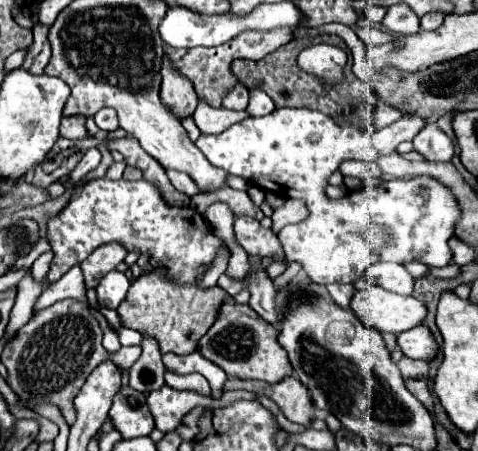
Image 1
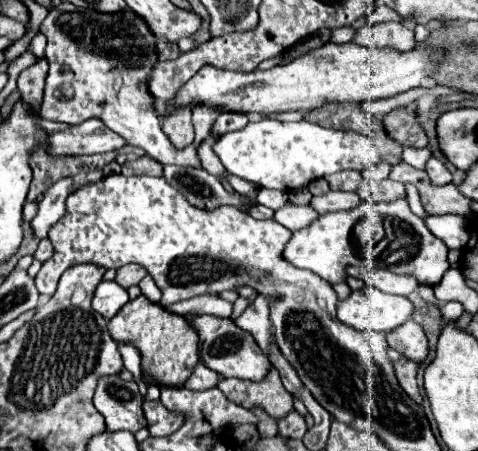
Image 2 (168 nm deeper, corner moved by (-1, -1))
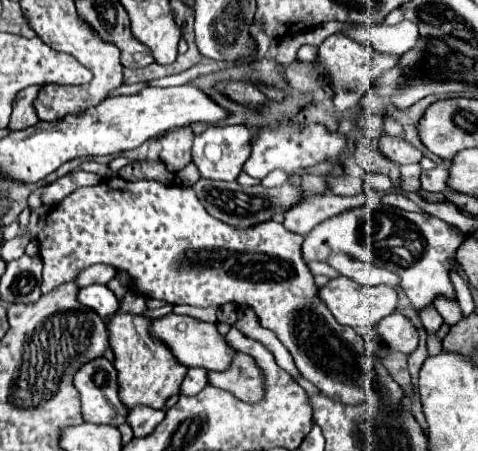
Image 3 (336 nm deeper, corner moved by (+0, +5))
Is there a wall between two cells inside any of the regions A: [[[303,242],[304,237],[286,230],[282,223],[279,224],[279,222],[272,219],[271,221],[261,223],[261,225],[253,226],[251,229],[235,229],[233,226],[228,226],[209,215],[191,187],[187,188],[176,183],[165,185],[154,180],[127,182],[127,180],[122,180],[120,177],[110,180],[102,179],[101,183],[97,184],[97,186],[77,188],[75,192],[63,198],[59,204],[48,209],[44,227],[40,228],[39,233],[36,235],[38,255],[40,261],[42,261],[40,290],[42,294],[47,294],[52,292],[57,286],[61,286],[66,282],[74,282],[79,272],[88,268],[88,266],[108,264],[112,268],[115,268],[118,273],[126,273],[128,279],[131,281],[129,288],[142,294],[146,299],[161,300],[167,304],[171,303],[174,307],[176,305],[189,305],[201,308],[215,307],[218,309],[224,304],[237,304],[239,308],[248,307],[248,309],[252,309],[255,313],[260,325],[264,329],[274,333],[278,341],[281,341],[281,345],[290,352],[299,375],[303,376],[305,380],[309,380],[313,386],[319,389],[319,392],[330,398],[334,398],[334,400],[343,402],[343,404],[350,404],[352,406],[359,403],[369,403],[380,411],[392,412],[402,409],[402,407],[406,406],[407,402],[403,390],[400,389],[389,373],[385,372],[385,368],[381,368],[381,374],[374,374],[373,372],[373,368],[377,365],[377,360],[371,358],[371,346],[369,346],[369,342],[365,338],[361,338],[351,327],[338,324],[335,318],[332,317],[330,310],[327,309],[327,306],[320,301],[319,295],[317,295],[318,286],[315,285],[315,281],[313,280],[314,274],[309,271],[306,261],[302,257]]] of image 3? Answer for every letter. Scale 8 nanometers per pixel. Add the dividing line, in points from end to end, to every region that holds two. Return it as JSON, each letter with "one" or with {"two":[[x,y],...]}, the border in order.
{"A":"one"}

